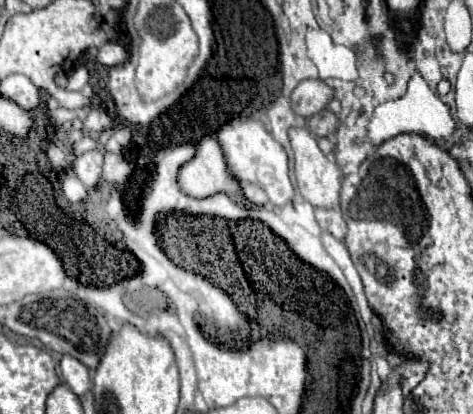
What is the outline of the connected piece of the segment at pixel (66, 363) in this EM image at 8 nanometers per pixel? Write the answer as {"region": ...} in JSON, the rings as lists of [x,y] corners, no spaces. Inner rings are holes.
{"region":[[[68,354],[62,356],[60,368],[62,368],[62,378],[68,384],[68,388],[78,398],[82,398],[90,390],[90,372],[88,372],[88,368],[82,362],[78,362],[76,358],[68,356]]]}

